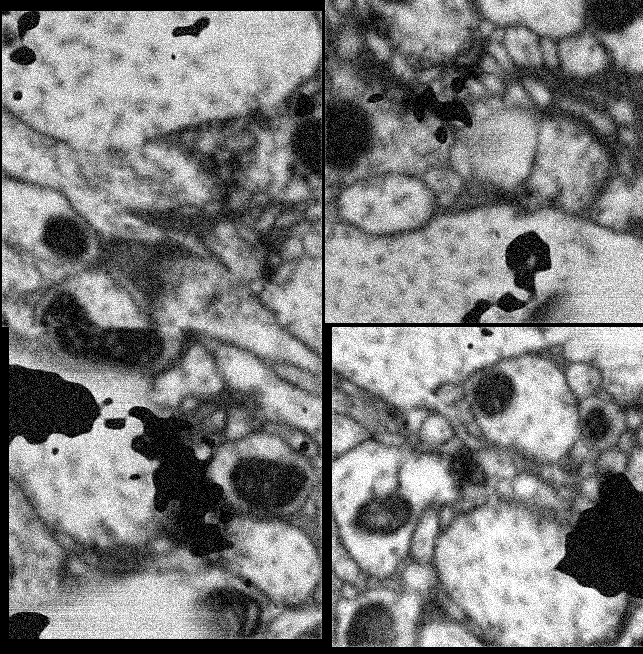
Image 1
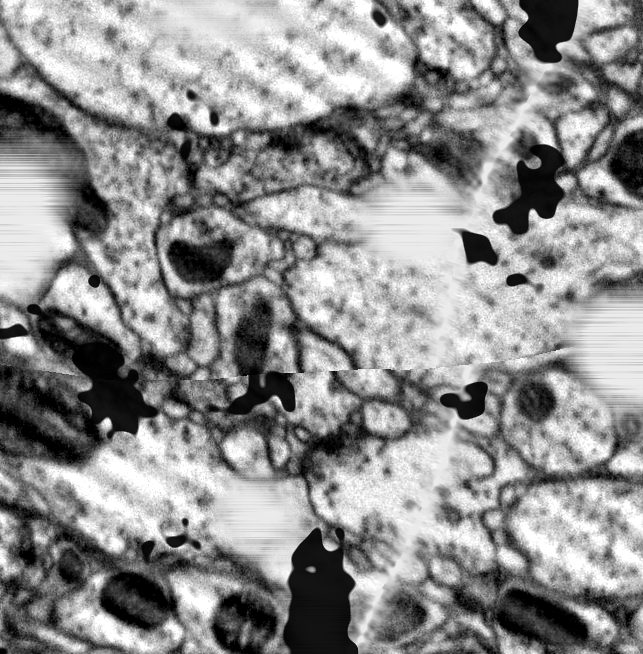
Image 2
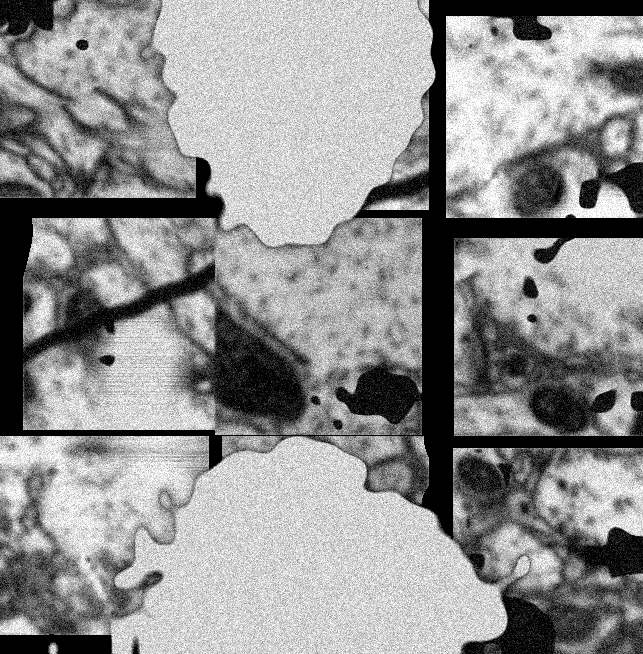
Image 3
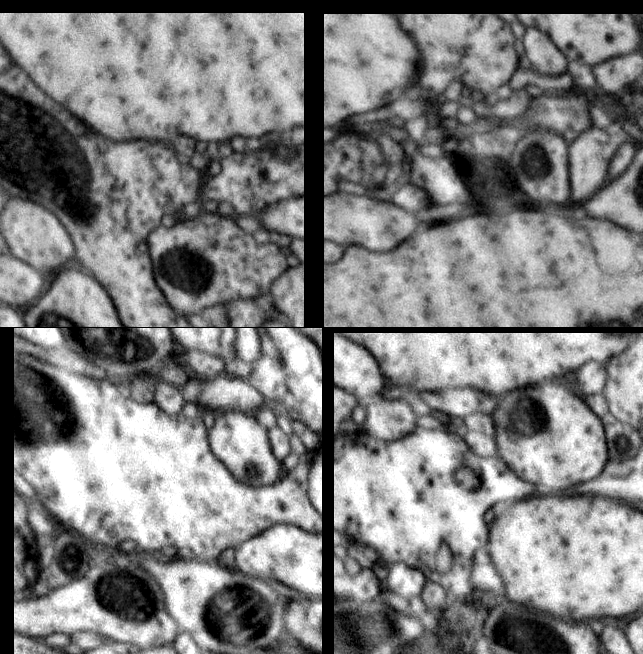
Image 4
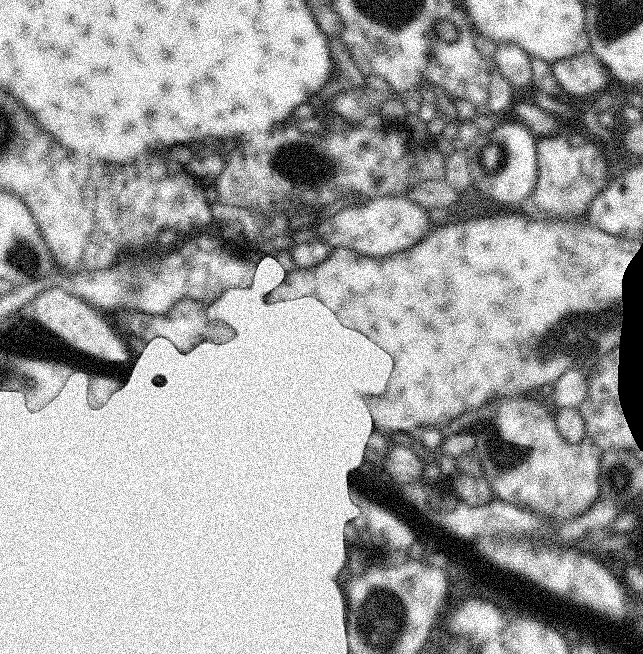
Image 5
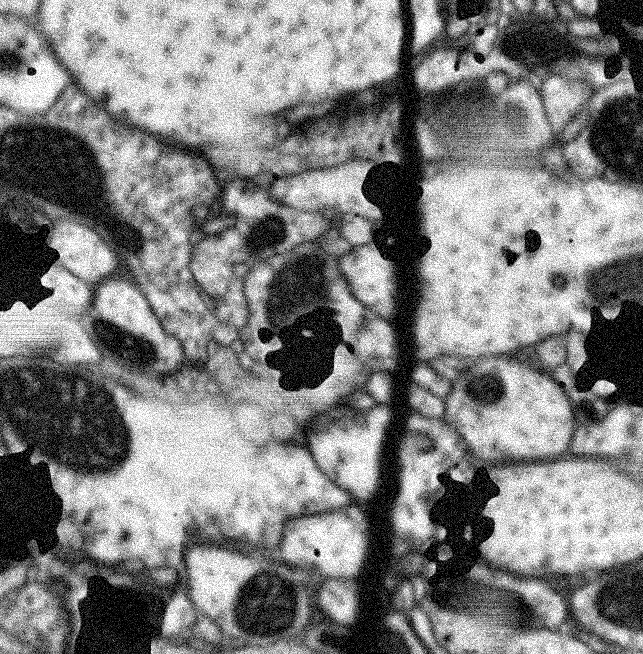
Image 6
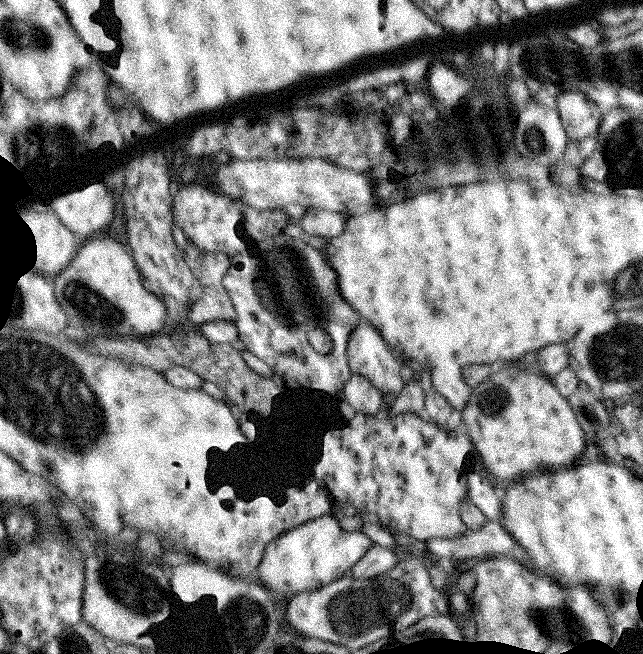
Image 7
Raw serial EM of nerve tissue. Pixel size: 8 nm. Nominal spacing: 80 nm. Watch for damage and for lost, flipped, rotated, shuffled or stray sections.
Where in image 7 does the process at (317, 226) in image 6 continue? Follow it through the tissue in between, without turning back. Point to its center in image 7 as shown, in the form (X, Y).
(207, 220)

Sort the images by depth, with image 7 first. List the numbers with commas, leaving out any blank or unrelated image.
7, 6, 2, 4, 3, 5, 1

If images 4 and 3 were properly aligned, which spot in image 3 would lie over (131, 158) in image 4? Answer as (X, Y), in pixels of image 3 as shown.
(350, 381)

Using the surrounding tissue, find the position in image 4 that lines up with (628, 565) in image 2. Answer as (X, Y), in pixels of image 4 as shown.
(620, 580)

